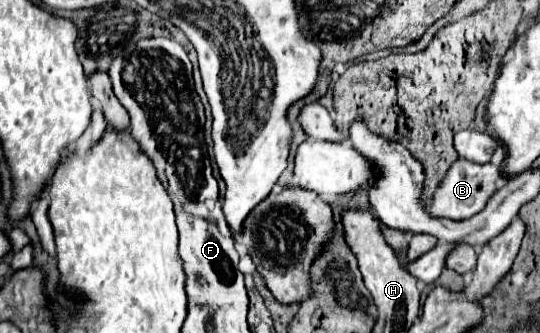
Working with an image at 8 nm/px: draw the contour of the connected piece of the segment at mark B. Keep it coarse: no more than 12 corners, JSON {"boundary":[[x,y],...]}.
{"boundary":[[455,160],[429,214],[465,220],[497,190],[499,168]]}

